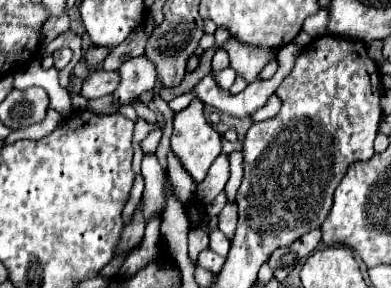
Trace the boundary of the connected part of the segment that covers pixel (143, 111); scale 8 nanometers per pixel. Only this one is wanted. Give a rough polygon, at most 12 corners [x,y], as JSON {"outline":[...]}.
{"outline":[[132,101],[138,117],[148,123],[156,121],[156,113],[142,101]]}

